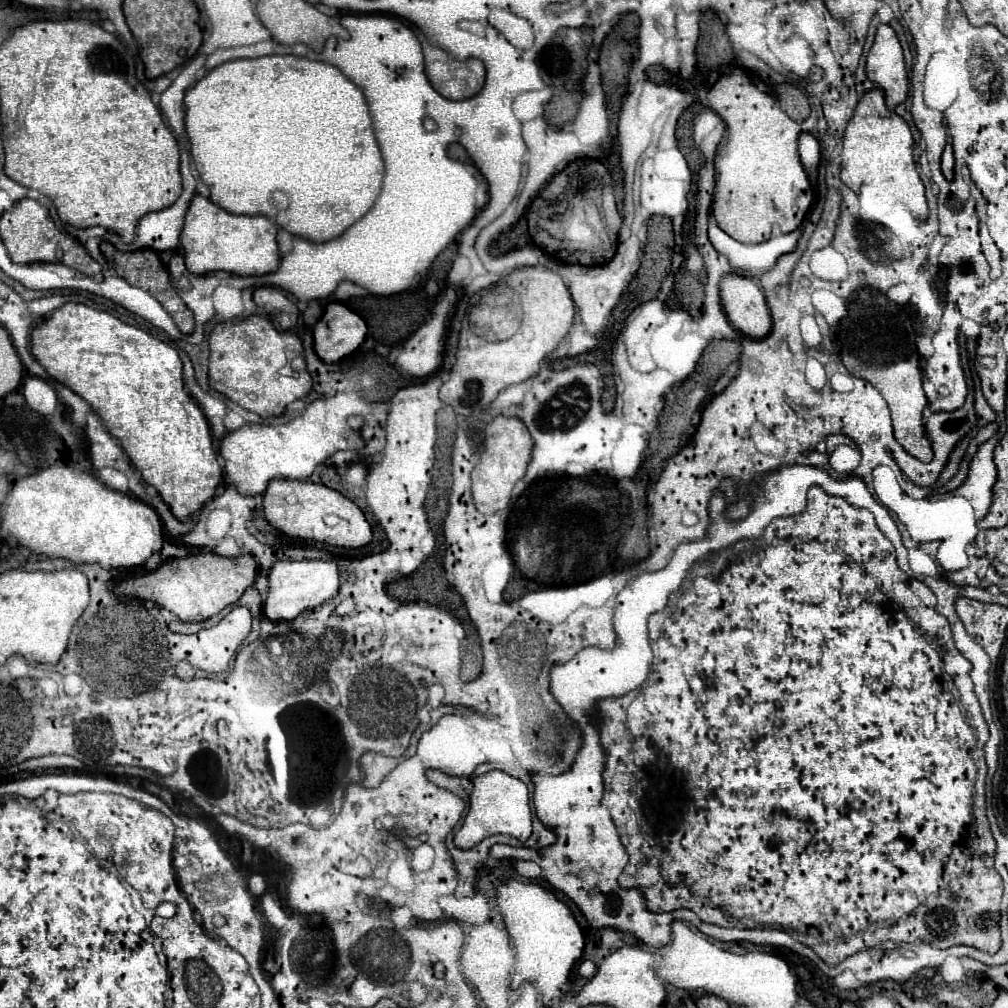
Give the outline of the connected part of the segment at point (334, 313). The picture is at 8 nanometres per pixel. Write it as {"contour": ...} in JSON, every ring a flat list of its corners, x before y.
{"contour":[[330,303,314,325,314,349,326,363,334,363,356,351,366,337,366,323,342,303]]}

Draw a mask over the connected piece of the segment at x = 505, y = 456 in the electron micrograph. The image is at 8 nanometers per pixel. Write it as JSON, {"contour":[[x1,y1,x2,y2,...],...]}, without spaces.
{"contour":[[498,415,486,427,486,441,484,441,484,451,480,455,480,465,476,465,472,471,472,495,474,495,474,505,478,507,480,513,492,515,508,507,510,493,516,481,524,477,526,467,530,463,532,445,534,445,532,437,526,425,518,417]]}

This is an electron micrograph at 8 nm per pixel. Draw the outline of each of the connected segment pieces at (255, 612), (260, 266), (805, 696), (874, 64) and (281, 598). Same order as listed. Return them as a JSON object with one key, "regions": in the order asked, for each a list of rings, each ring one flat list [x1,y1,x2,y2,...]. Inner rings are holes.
{"regions":[[[248,587,248,589,244,591,244,595,242,595,242,605,252,611,252,617,254,617,256,623,258,623,258,619,262,617,262,597,260,597,260,593,256,591,256,587]],[[196,195,188,207,180,245,184,251,186,267,196,275,228,271,234,275,266,275,278,269,280,255,276,245,278,227,264,215,234,215]],[[812,487,808,491,808,507,804,511,804,539,818,540,786,541,776,547,768,545,762,553,748,553,730,561,718,575,696,577,692,587,678,599,670,617,664,621,660,639,652,643,654,663,642,693,636,699,626,693,624,697,604,699,596,705,600,717,600,741,608,759,620,757,620,751,632,751,634,737,634,761,638,767,638,787,634,789,634,795,638,797,646,819,672,837,660,841,660,847,664,849,660,869,662,877,670,885,662,881,662,887,658,883,644,889,646,905,654,913,688,907,702,921,710,923,710,903,694,897,688,891,690,887,696,895,710,897,714,905,726,909,738,919,756,919,762,925,778,927,792,935,794,927,802,927,806,919,822,915,822,907,826,907,830,899,838,899,838,895,842,895,842,879,846,879,846,883,854,879,854,883,850,883,850,891,854,891,854,899,862,899,862,903,870,903,870,899,874,899,874,903,894,903,894,899,898,899,898,903,910,903,910,899,914,899,914,903,922,903,922,899,926,899,926,891,934,891,934,907,938,907,938,887,944,887,942,903,950,903,952,879,958,879,958,875,966,871,966,859,970,859,970,841,966,833,972,823,972,795,976,781,974,735,978,735,978,745,982,747,988,741,988,725,982,717,976,695,966,697,964,719,960,701,956,699,950,683,954,683,962,695,962,683,958,683,958,675,952,677,952,673,964,671,970,677,972,663,956,651,948,619,934,609,936,595,922,581,910,579,904,571,900,571,894,547,882,535,870,511,852,507,842,497,826,495,820,487],[886,595,890,595,898,607,894,607],[626,709,630,731,626,727]],[[880,25,876,31,874,45,866,57,866,75,870,81,878,83,886,93,886,105,888,109,894,109,896,105,904,103,908,97,908,73,904,71,904,55,902,47,898,43,898,37,890,25]],[[276,561,268,575,270,589,264,602,263,615,270,621,290,621,302,611,316,609,332,599,340,589,338,567,332,561]]]}

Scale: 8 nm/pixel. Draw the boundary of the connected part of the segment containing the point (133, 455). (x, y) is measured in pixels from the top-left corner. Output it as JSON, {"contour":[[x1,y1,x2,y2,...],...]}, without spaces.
{"contour":[[66,303,32,329,30,351,50,377,90,403,90,407,102,417,110,435,120,439,130,461,142,473,142,479,160,493,176,519,186,521,214,497,222,481,222,467,214,453,210,425,202,409,184,389,182,361,174,347,138,327,122,323,106,311,92,309,84,303]]}

